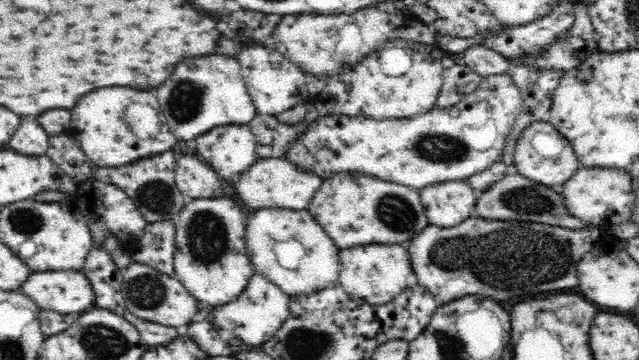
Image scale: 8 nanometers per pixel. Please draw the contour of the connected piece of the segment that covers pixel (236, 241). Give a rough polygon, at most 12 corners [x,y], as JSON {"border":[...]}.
{"border":[[228,197],[187,200],[174,277],[226,305],[254,273],[246,213]]}

